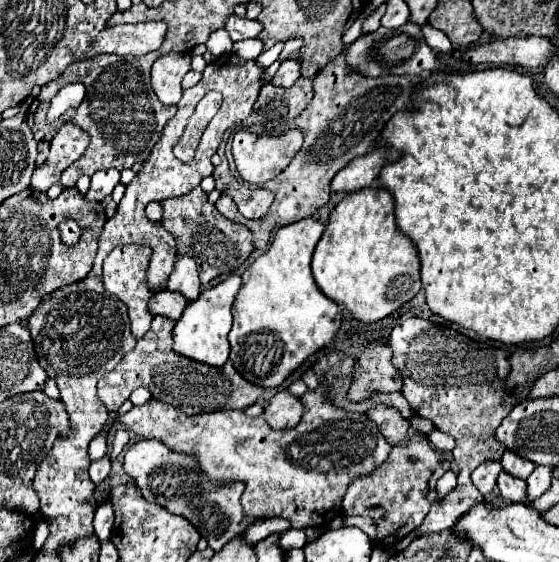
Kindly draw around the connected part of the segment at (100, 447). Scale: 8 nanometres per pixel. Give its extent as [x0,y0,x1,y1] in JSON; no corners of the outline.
[88,433,108,461]

